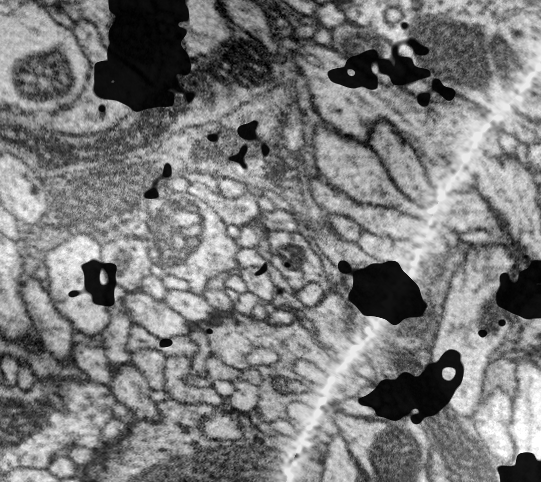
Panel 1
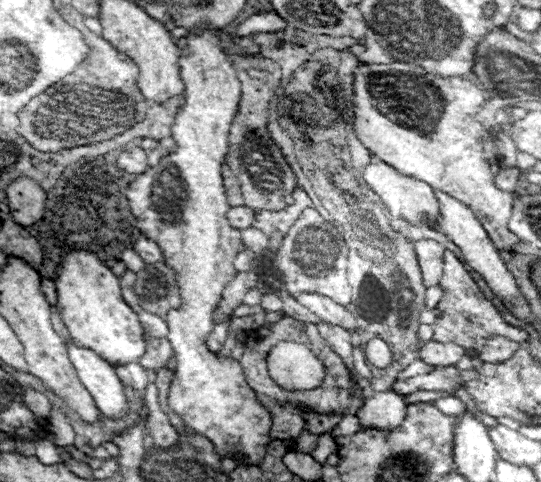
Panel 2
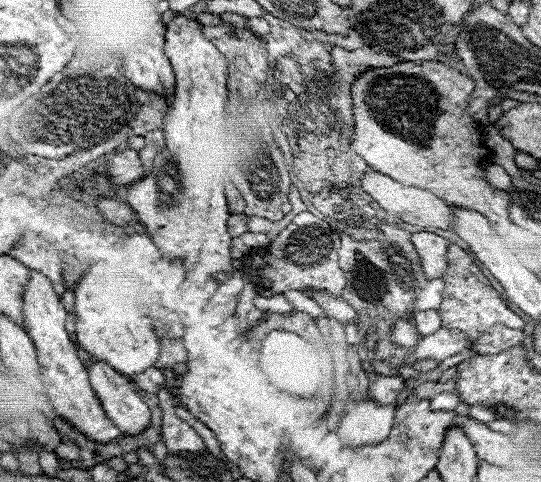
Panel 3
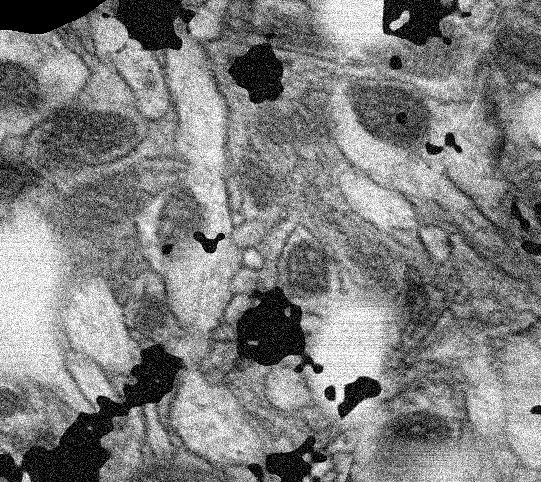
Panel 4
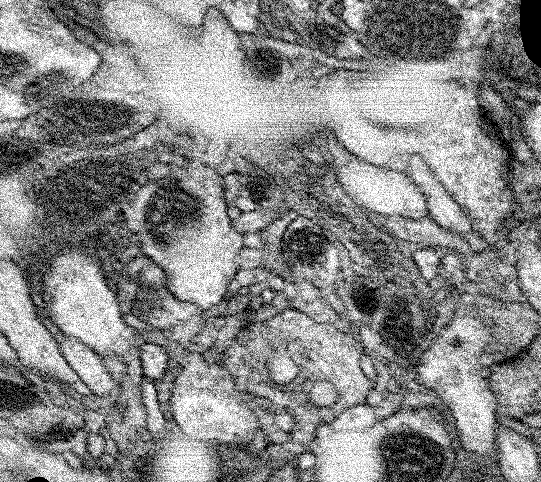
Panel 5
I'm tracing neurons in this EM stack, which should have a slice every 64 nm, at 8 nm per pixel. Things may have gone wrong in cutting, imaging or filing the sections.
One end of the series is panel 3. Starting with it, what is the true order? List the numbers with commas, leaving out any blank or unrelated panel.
3, 2, 4, 5, 1

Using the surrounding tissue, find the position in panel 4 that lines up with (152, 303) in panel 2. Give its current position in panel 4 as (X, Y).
(151, 329)

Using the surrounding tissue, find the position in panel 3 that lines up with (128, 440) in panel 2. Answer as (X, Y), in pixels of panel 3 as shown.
(140, 440)

